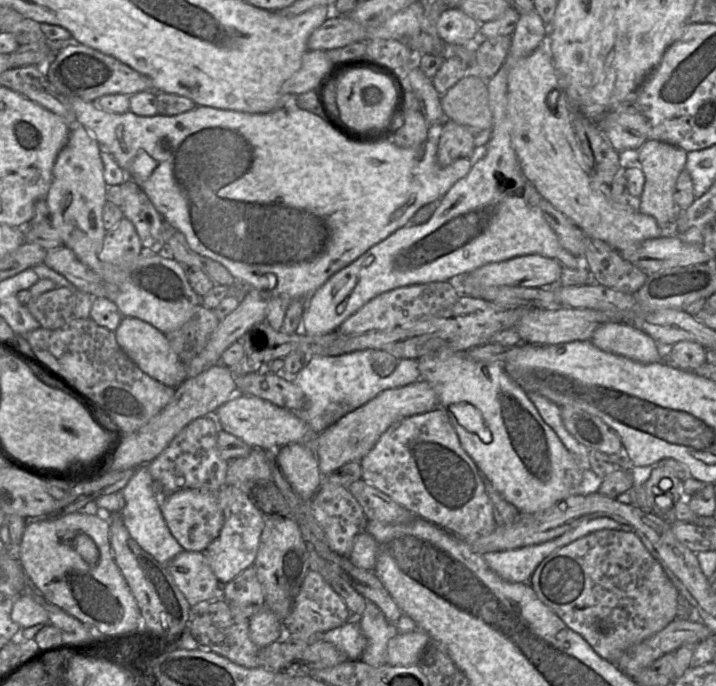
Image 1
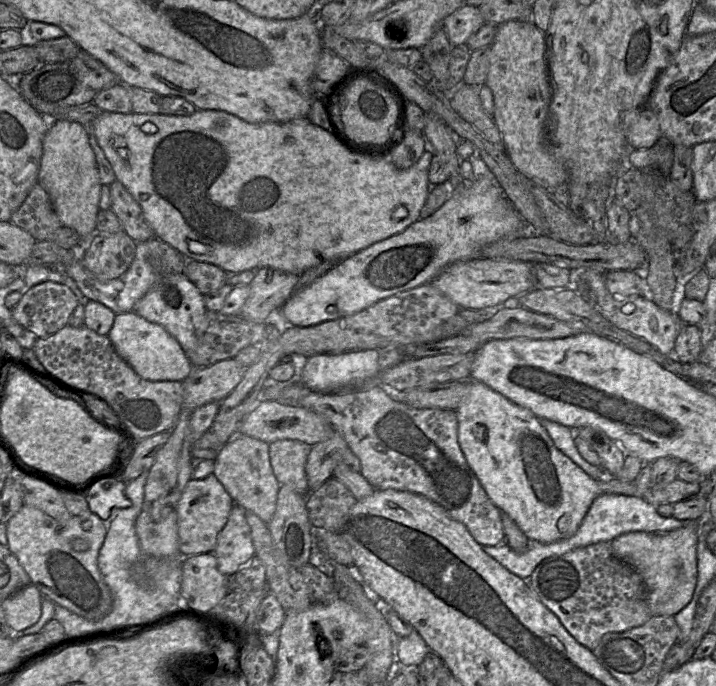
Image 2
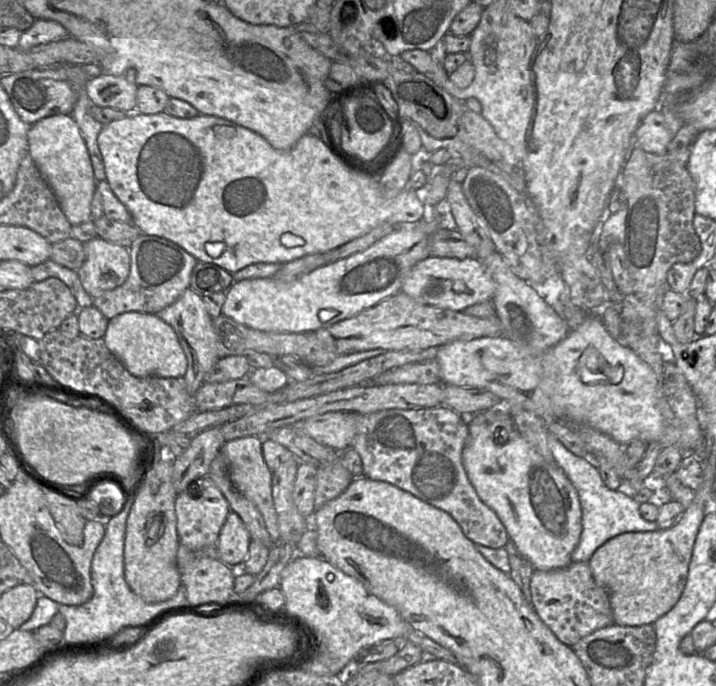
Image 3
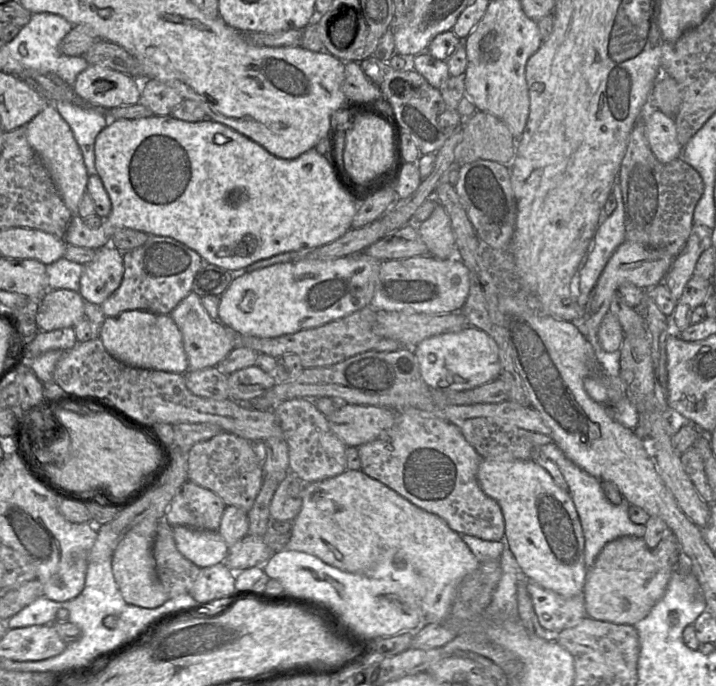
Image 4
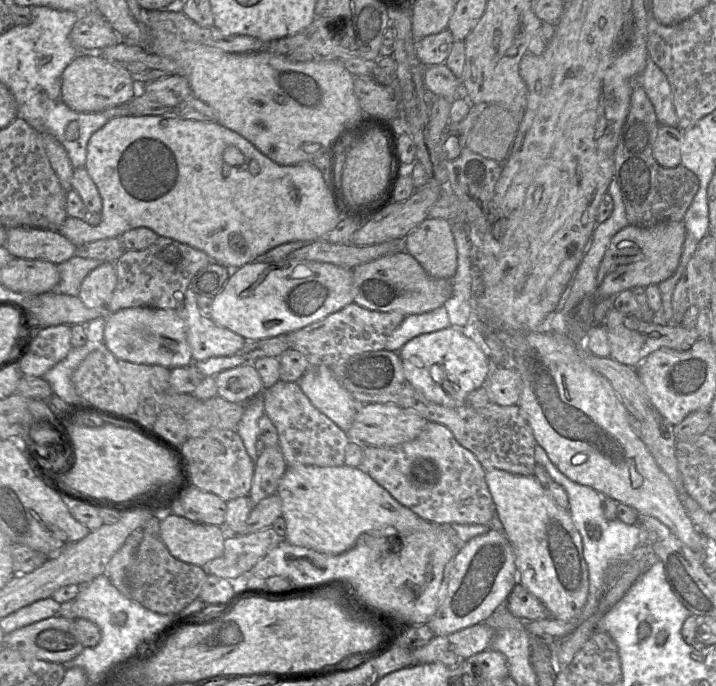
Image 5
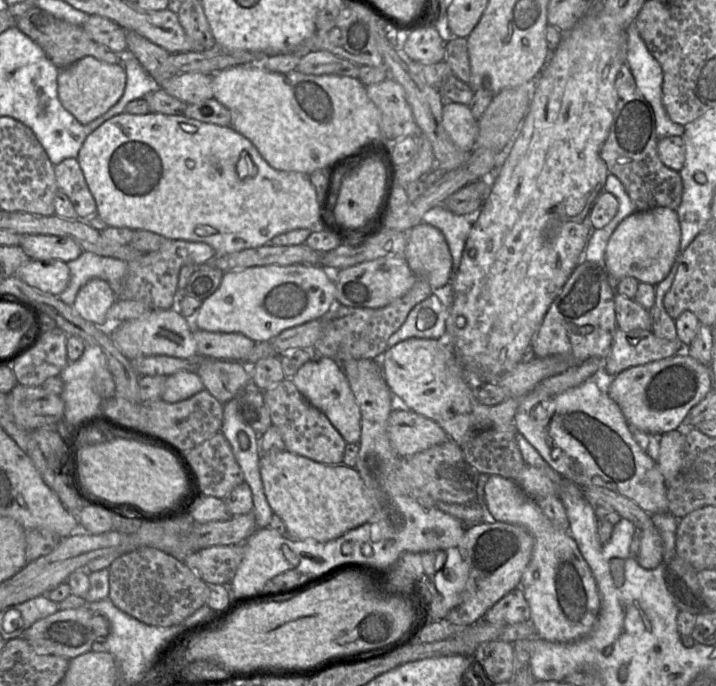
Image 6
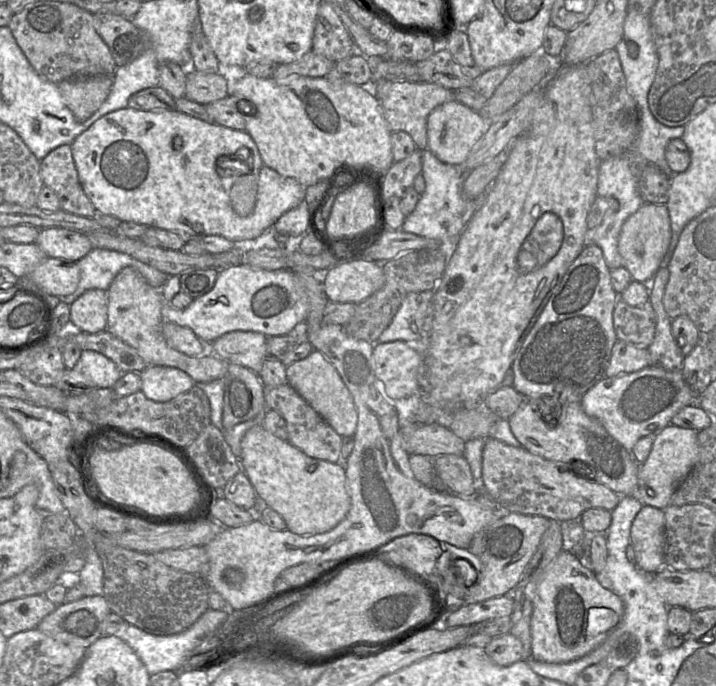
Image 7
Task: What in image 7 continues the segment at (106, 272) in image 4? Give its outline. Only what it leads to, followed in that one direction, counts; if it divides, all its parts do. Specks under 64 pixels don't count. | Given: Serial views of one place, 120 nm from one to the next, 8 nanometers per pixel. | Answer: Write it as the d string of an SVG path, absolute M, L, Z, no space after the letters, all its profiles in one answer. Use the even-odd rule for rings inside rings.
M89 289L70 306L70 322L80 331L100 333L107 329L107 291Z

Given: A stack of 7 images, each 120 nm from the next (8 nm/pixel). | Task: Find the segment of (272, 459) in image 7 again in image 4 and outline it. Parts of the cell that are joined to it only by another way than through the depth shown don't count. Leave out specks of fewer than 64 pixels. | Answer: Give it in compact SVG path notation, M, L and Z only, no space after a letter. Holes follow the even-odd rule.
M347 469L340 475L337 475L332 478L328 478L322 481L305 483L303 489L303 497L302 497L302 507L299 514L292 521L292 530L290 532L290 540L287 543L284 550L303 552L306 554L313 555L319 558L324 563L337 568L341 571L348 573L358 573L365 574L371 576L371 571L381 562L387 560L393 560L400 557L403 560L403 564L407 564L408 567L411 567L423 580L424 580L424 594L420 598L420 613L422 626L426 626L428 624L438 624L445 622L449 616L451 607L456 595L456 591L460 583L463 581L465 577L472 574L479 566L479 561L474 556L474 554L469 550L468 546L464 543L461 538L461 535L453 531L447 523L441 519L439 516L429 513L402 496L398 493L382 484L378 480L369 477L361 470L349 470Z

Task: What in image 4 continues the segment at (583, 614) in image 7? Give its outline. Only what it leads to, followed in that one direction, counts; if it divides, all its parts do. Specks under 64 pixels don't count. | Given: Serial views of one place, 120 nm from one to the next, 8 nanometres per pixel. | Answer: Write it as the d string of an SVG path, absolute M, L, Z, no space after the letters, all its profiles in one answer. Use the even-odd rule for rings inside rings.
M482 459L477 479L482 491L500 506L504 518L504 538L521 575L564 597L583 594L585 540L569 492L558 487L550 474L533 460Z

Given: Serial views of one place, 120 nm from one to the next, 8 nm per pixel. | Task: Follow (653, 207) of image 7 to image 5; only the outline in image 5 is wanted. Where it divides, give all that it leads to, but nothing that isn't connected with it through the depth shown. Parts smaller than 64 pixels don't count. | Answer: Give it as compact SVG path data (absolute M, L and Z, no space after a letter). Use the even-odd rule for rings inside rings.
M681 221L661 222L649 227L629 224L617 232L600 264L595 299L614 297L635 287L659 285L670 278L679 264L685 237L686 229Z

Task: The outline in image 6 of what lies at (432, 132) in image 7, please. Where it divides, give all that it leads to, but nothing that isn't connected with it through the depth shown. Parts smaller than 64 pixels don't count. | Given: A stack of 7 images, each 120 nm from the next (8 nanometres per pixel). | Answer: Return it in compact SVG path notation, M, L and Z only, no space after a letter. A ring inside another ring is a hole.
M444 101L442 124L453 143L465 152L476 146L478 120L474 118L468 105Z

